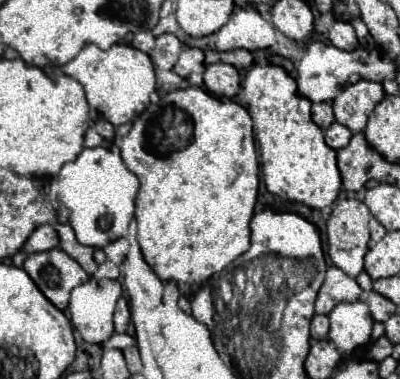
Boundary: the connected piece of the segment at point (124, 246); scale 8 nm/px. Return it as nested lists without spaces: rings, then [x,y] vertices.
[[[116,238],[108,246],[104,246],[104,252],[106,252],[108,260],[112,260],[114,264],[122,264],[122,260],[128,254],[128,240],[126,238]]]

